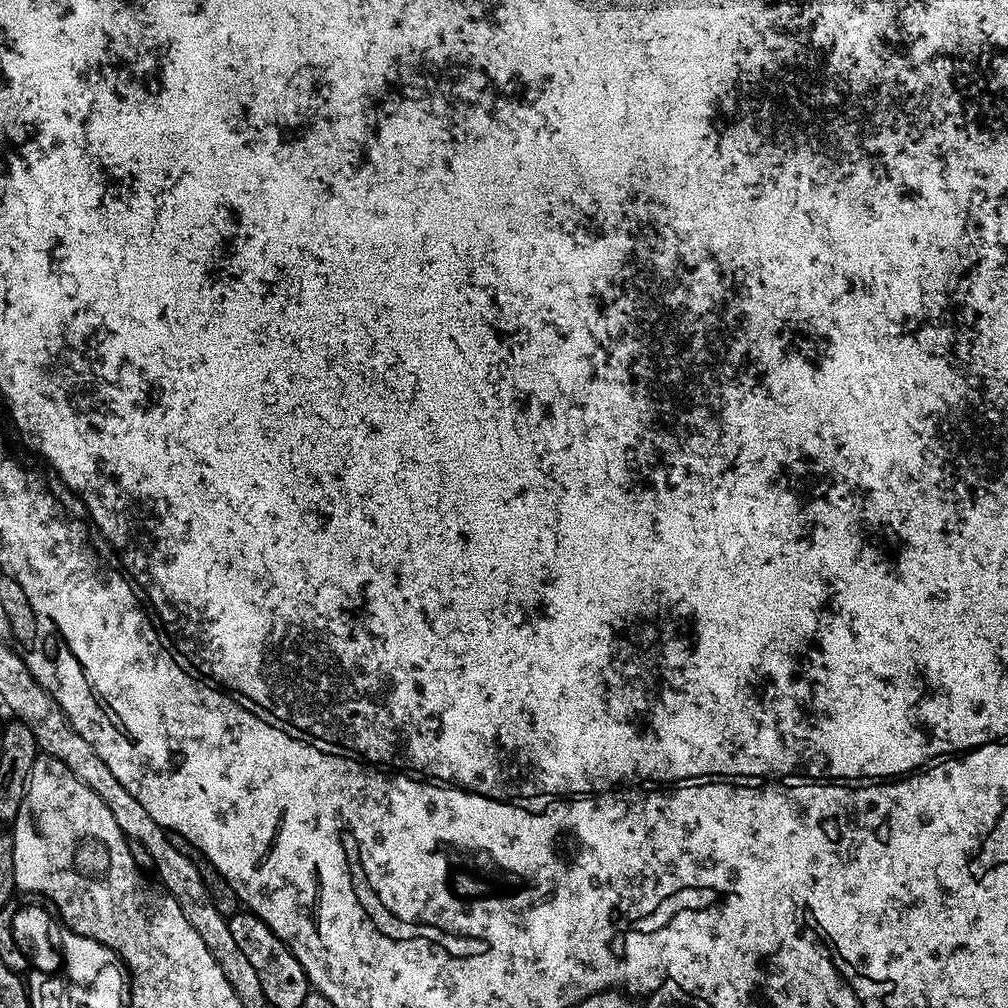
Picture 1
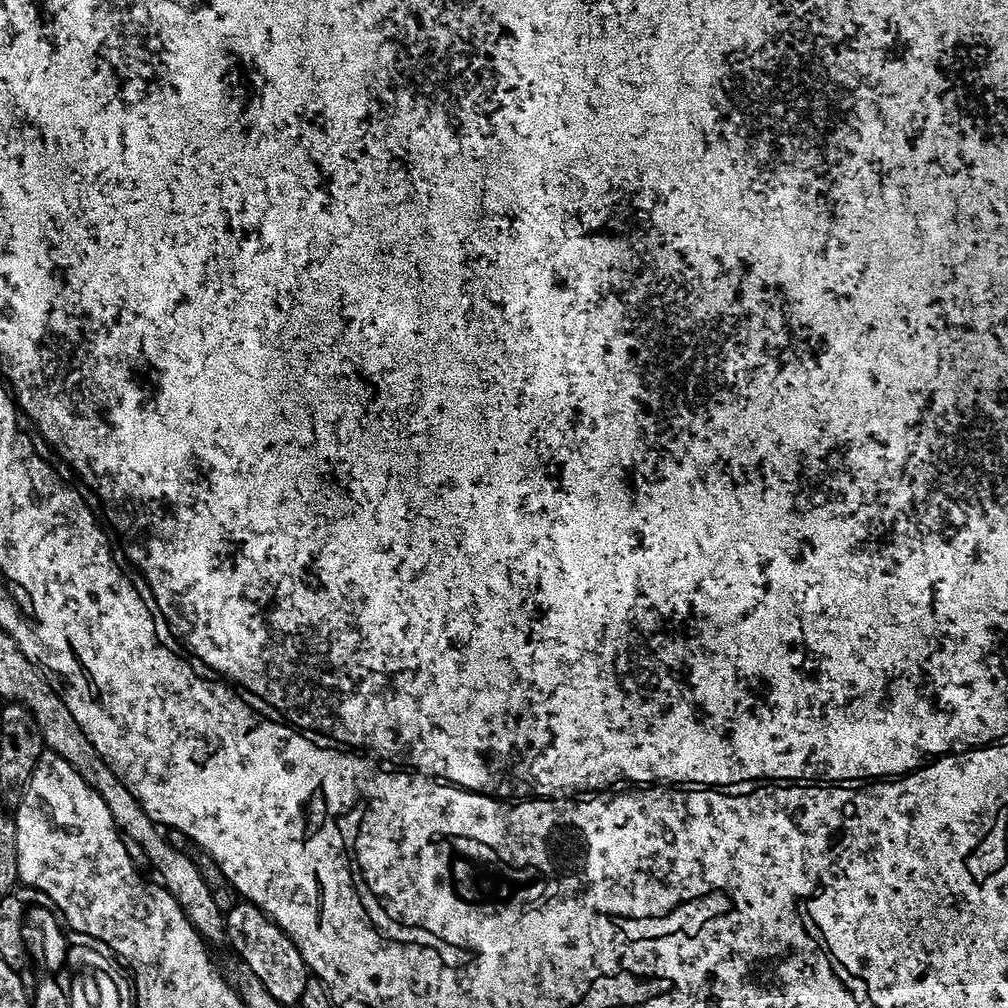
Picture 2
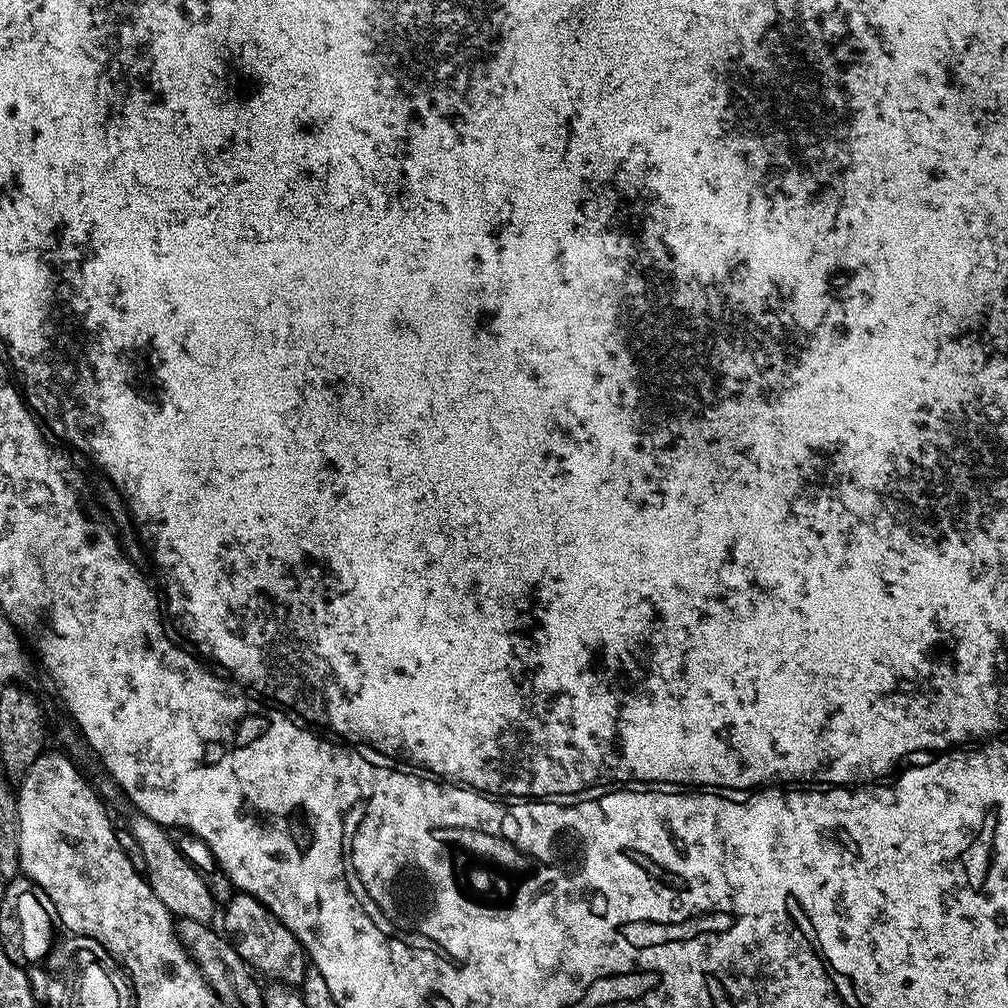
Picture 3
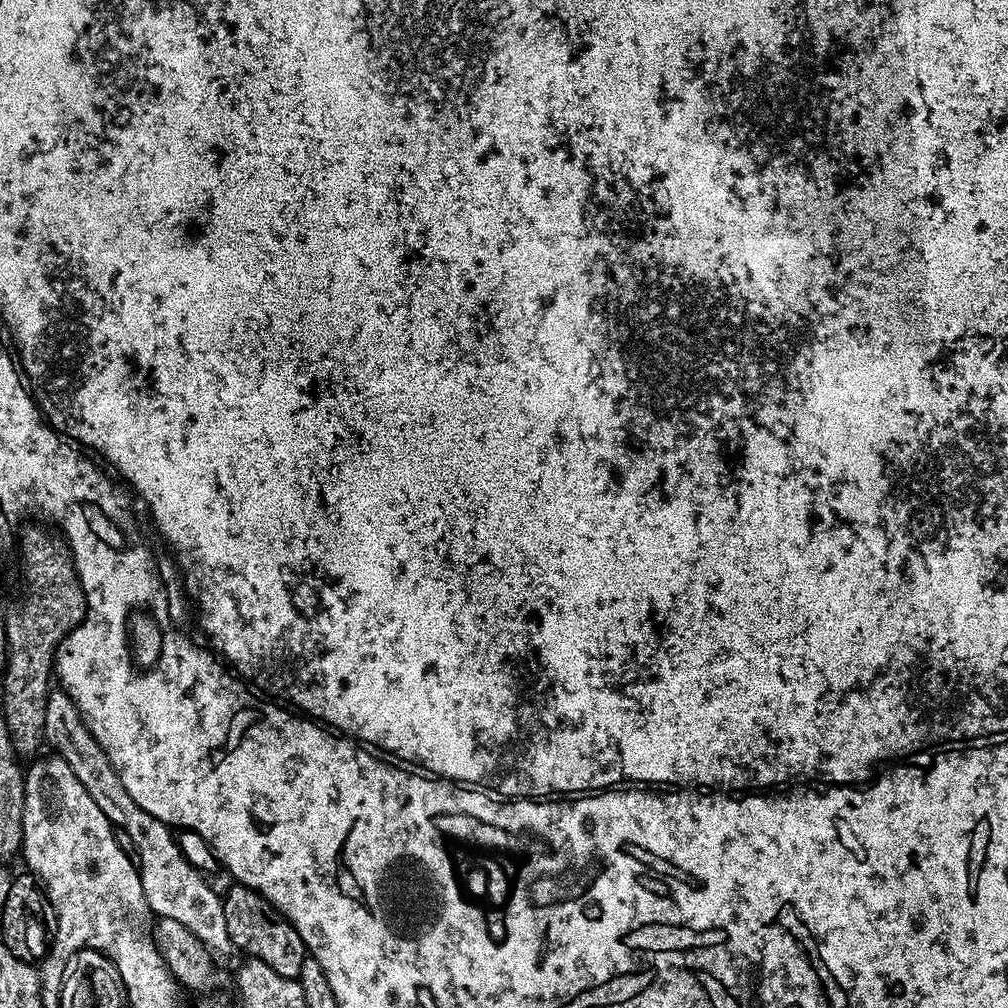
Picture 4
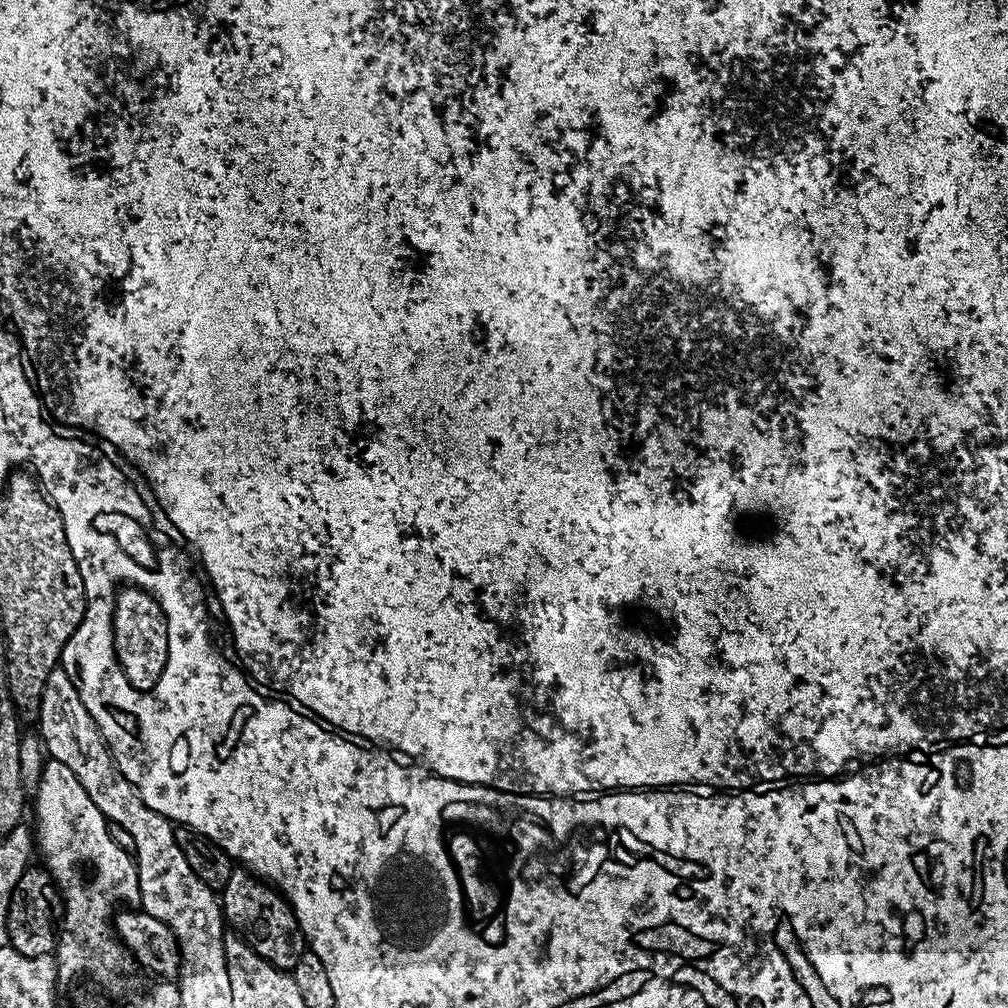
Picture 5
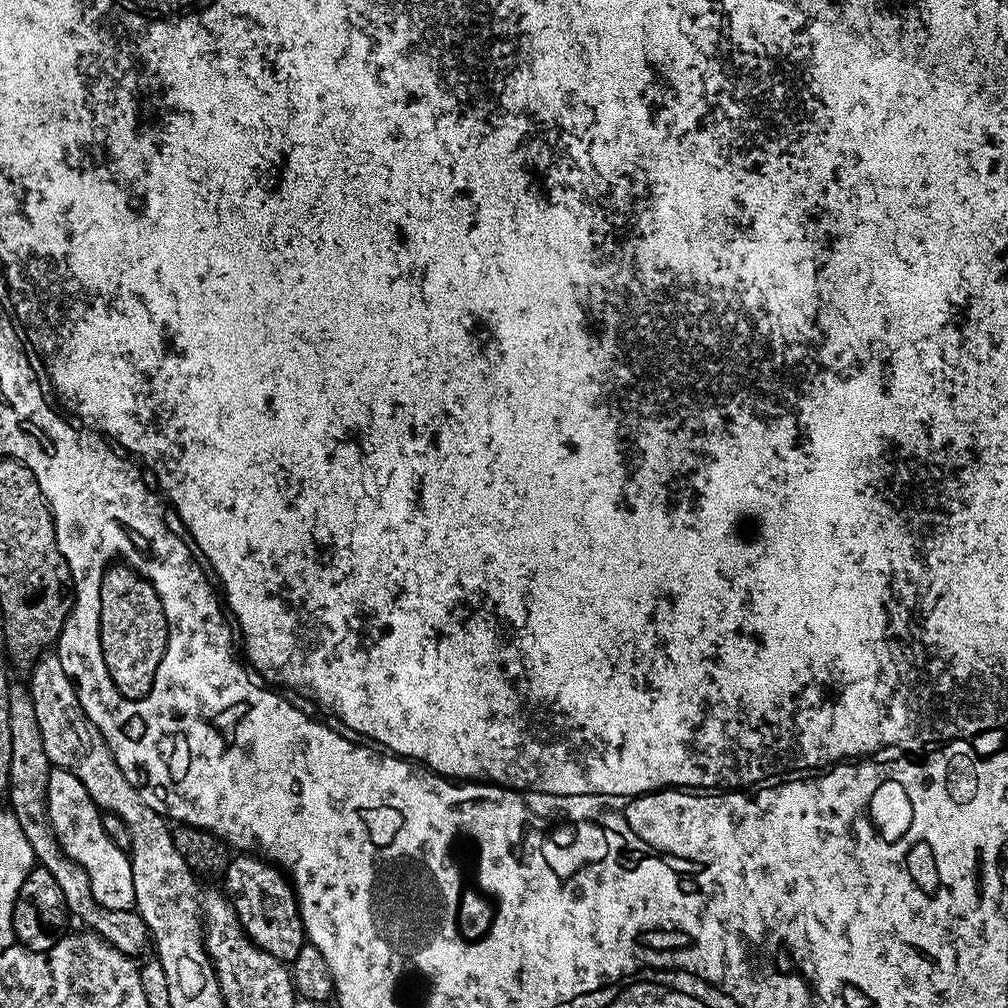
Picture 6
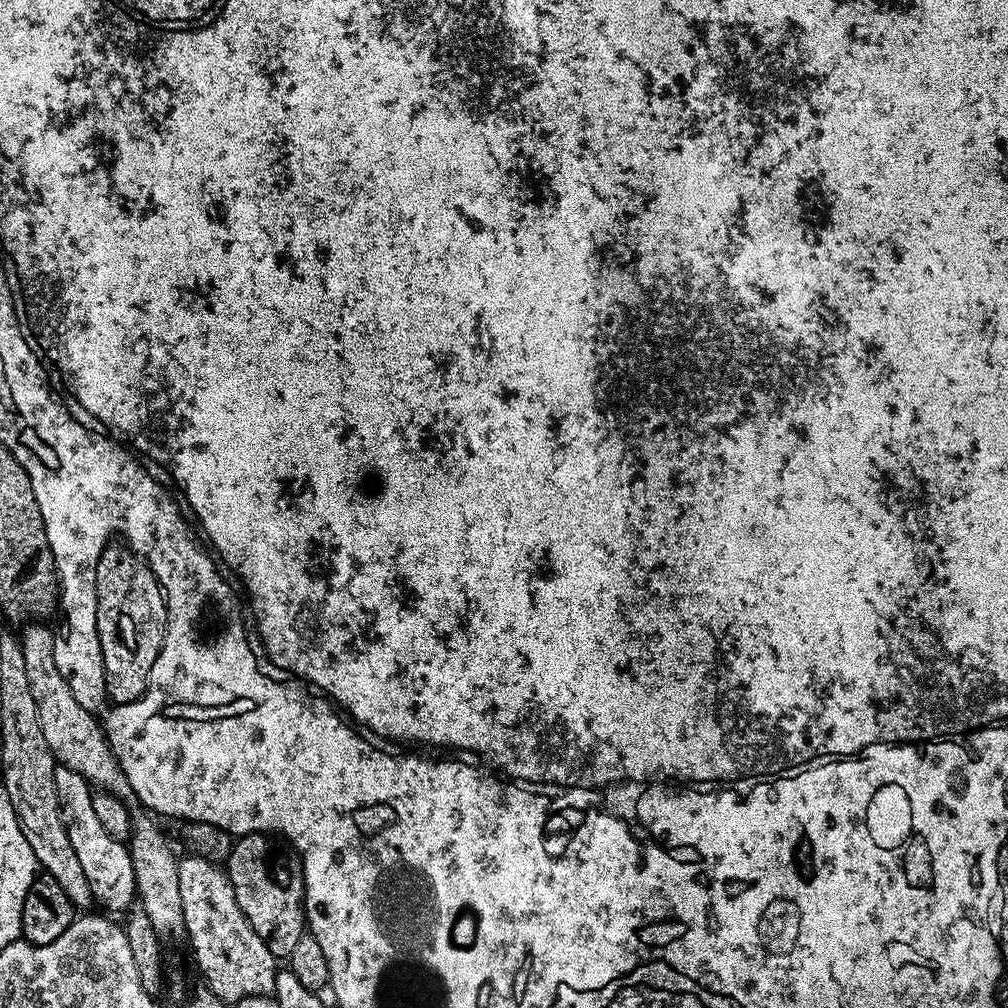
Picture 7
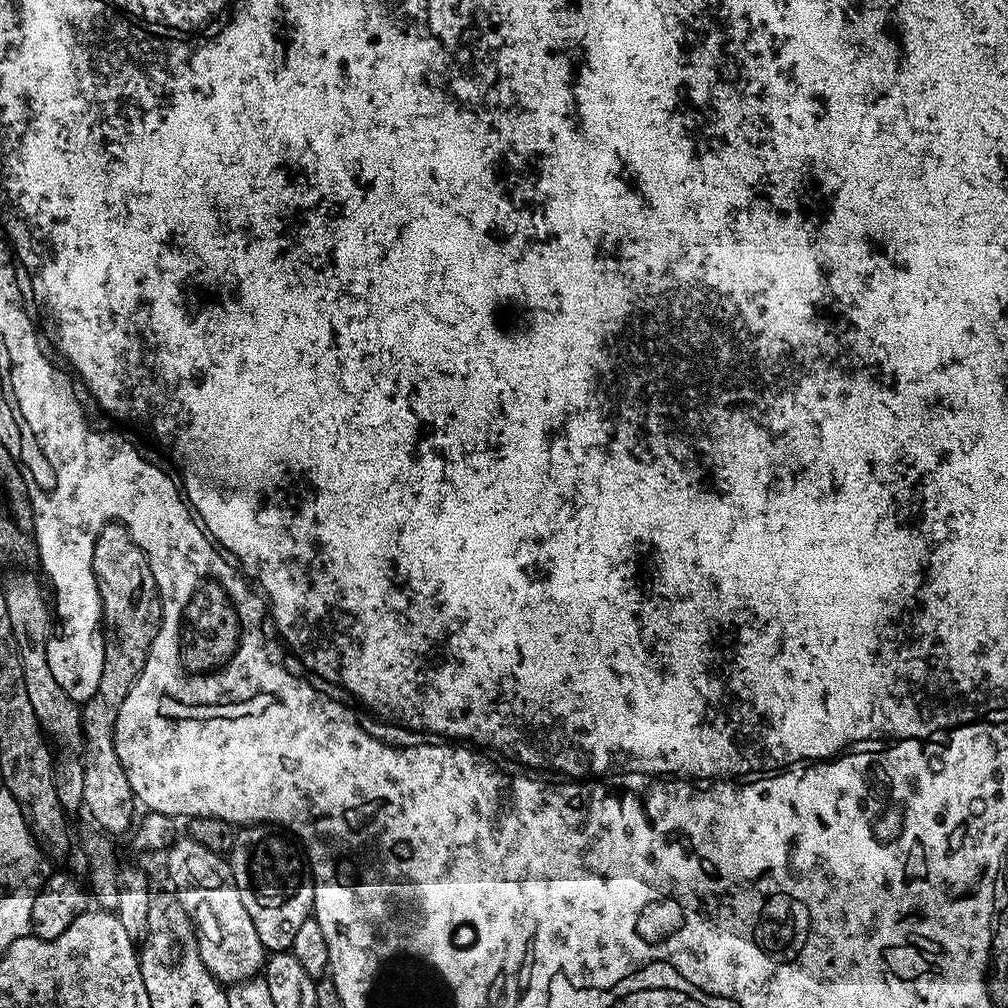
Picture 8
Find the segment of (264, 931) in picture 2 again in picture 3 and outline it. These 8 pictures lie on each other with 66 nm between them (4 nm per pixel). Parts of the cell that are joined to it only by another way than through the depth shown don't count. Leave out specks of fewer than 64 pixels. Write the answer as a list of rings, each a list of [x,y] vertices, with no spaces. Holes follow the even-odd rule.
[[[237,891],[229,904],[223,905],[222,920],[223,916],[223,935],[253,973],[269,976],[269,981],[285,986],[298,986],[304,981],[304,974],[310,964],[306,959],[303,946],[298,942],[298,938],[294,938],[294,934],[290,934],[290,930],[286,930],[284,923],[267,906],[258,902],[258,898]]]

